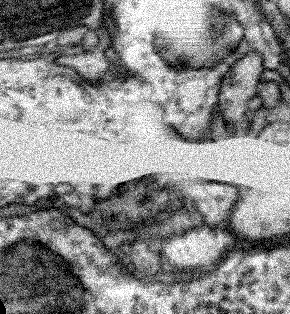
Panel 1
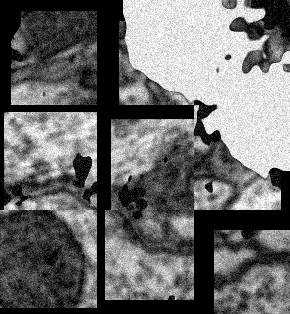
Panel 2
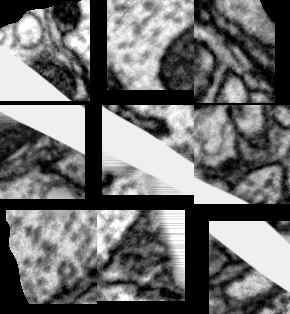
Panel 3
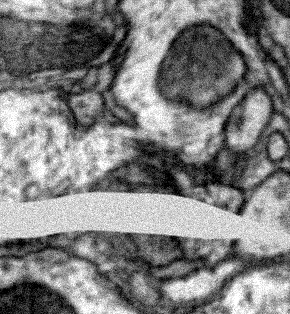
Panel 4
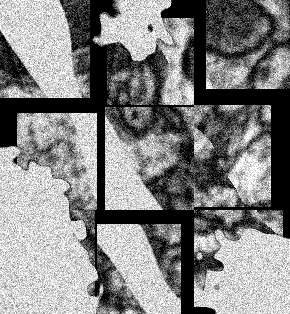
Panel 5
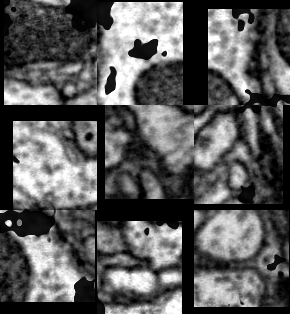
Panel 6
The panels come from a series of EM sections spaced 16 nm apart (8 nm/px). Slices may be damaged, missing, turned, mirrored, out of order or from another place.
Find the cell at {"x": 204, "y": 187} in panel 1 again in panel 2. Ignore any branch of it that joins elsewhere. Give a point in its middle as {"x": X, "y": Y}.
{"x": 206, "y": 200}

